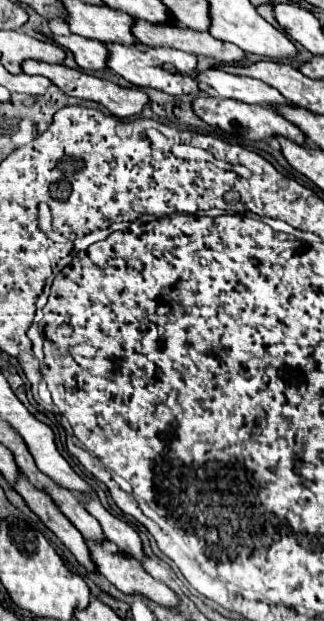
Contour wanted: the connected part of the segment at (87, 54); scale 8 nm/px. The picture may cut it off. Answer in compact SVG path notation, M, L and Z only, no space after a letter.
M77 34L71 36L53 36L57 44L61 44L65 50L71 50L75 54L75 62L79 68L87 72L103 72L107 70L107 58L109 50L101 42L93 42L87 38L79 38Z

